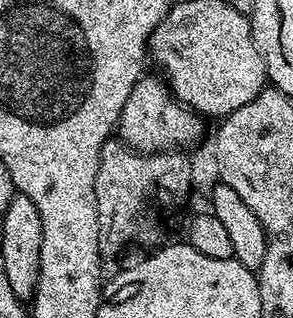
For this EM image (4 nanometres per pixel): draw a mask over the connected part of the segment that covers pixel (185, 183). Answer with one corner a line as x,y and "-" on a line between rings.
118,138
104,142
100,150
100,166
96,170
96,202
100,238
107,253
118,252
133,240
157,238
158,224
145,212
146,203
155,196
166,204
174,204
189,194
194,172
186,155
182,150
143,154
135,152

